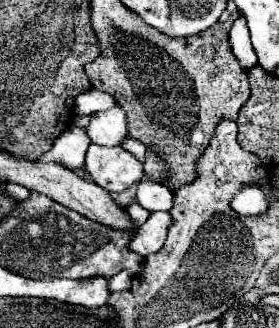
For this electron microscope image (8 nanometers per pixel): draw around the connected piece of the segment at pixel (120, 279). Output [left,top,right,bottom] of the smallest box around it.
[108,270,133,293]

